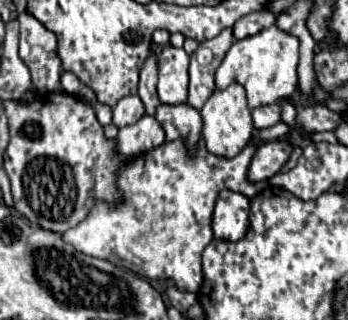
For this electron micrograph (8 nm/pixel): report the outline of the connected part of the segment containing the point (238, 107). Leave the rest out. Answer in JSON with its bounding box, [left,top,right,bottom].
[203,84,253,158]

